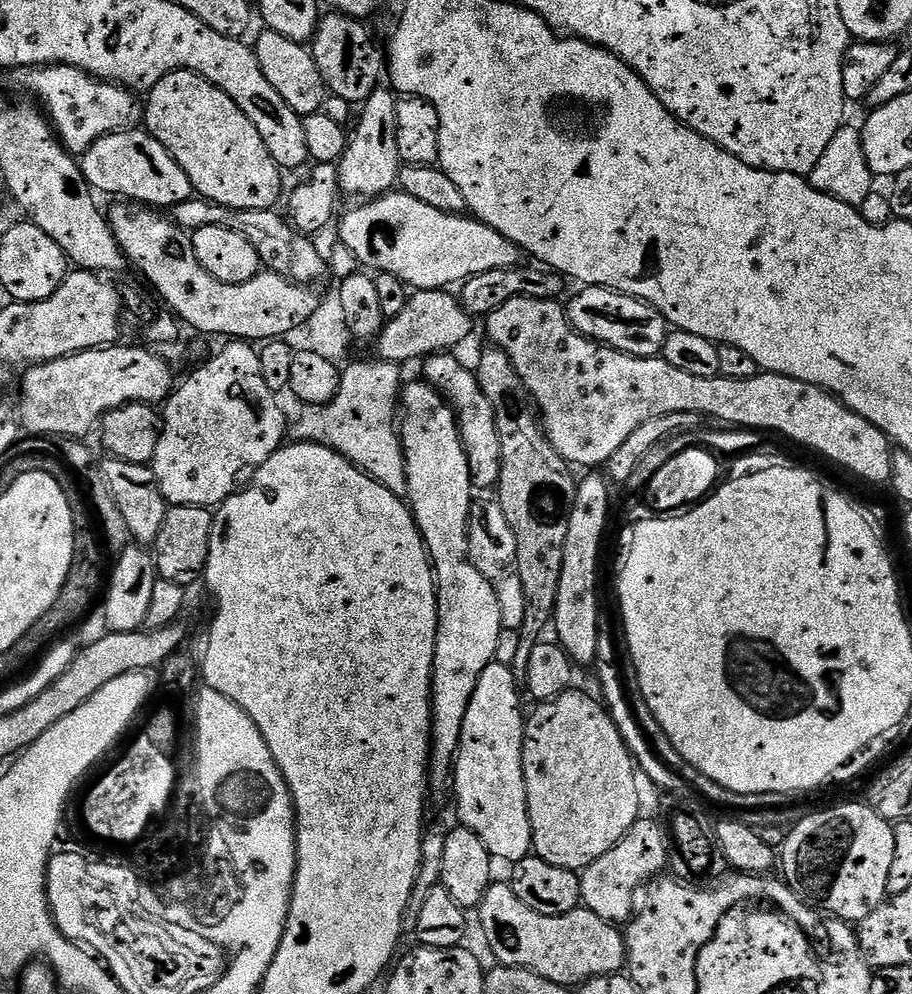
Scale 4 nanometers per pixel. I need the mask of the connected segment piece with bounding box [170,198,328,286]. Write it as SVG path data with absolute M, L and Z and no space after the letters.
M193 198L176 205L175 208L171 209L170 216L180 228L189 233L196 232L202 226L222 226L234 230L238 234L242 234L242 238L246 238L246 242L250 242L250 246L254 246L254 250L258 250L260 263L267 271L277 272L282 278L293 280L295 284L316 286L316 283L328 272L328 264L324 261L323 254L311 244L312 240L307 235L297 231L283 215L280 217L278 213L279 211L270 208L266 210L234 210L226 206L218 206L209 200Z

